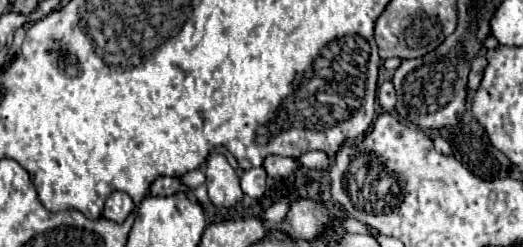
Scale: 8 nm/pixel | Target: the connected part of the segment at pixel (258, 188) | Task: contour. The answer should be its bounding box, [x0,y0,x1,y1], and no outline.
[240,166,266,198]

